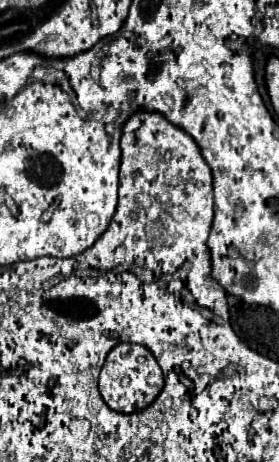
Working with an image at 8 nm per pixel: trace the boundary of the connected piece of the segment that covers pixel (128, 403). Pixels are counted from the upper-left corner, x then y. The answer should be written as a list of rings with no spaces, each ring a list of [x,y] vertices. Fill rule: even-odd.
[[[118,343],[106,357],[100,371],[100,393],[106,405],[120,413],[134,413],[148,407],[164,387],[164,375],[154,355],[136,343]]]

